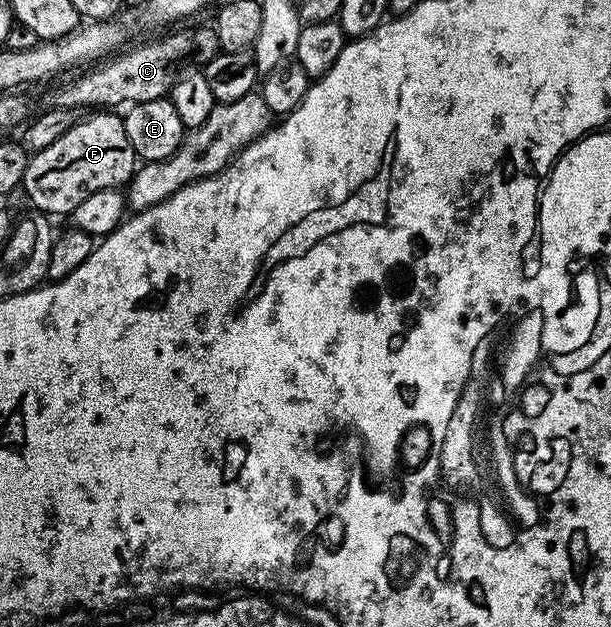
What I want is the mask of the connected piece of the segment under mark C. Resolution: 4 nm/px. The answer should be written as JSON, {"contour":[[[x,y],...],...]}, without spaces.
{"contour":[[[203,26],[193,32],[175,32],[144,46],[135,47],[129,54],[118,53],[108,60],[102,61],[88,74],[83,74],[72,86],[67,86],[56,96],[54,105],[59,108],[120,108],[128,104],[157,100],[166,97],[178,78],[181,58],[192,53],[206,64],[221,52],[220,41],[214,27]]]}

